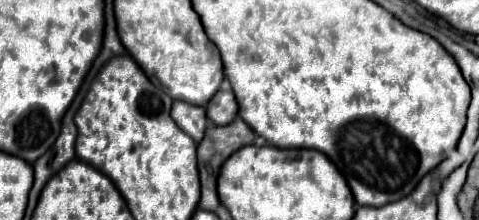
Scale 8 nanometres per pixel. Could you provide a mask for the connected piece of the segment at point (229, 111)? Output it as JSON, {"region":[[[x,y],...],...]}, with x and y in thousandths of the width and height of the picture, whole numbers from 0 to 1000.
{"region":[[[453,414],[432,477],[432,532],[449,568],[474,568],[482,559],[482,541],[491,541],[491,523],[495,523],[491,432],[482,414]]]}

